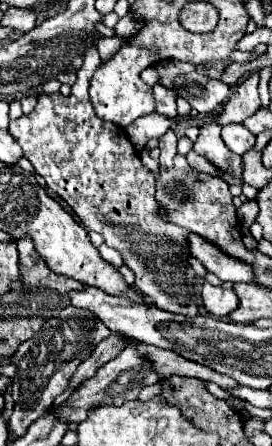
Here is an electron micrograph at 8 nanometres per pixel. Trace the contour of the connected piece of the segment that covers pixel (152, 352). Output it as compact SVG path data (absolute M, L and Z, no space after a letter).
M139 343L139 353L155 365L155 371L159 373L161 379L171 377L171 375L181 375L181 377L197 377L203 381L217 383L221 389L235 389L237 387L237 383L231 377L221 377L221 373L213 373L213 369L209 369L205 365L197 365L173 351L165 351L155 345Z

